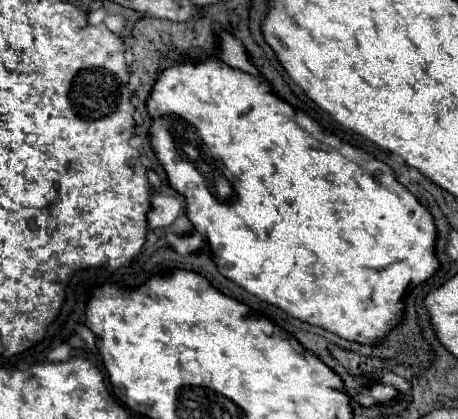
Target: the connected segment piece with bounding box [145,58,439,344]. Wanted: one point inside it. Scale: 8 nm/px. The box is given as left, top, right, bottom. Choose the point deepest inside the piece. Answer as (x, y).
(302, 220)

